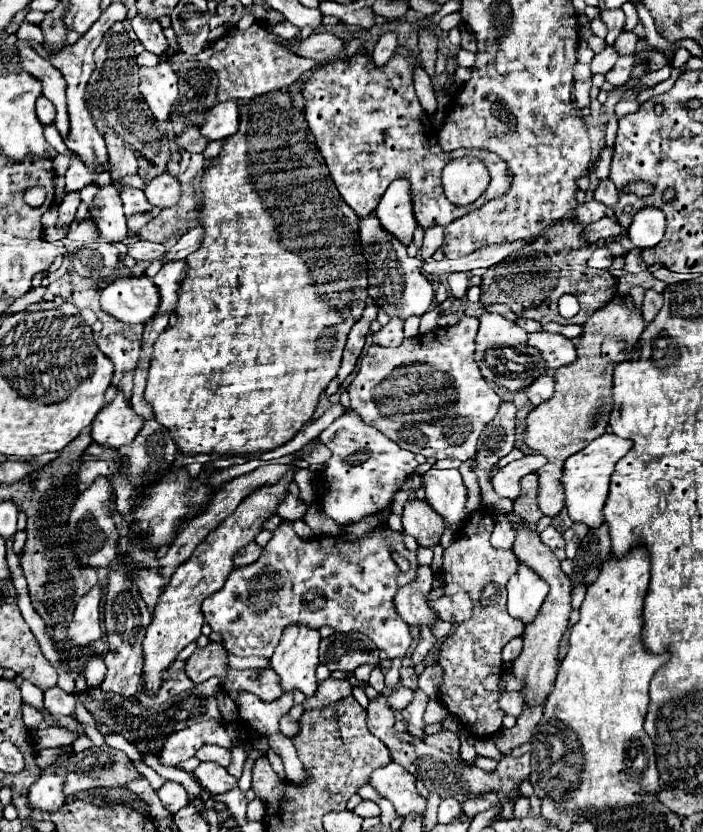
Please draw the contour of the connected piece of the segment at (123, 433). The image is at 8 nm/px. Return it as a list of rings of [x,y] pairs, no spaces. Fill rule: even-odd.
[[[117,393],[117,397],[97,413],[91,425],[91,437],[101,447],[123,449],[137,437],[141,427],[143,419],[131,409],[123,393]]]

